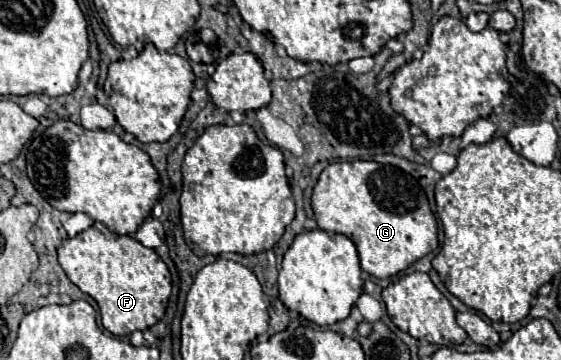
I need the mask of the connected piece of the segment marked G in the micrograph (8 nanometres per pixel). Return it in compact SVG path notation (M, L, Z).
M346 160L326 166L312 192L312 210L320 230L344 234L356 244L362 270L374 278L394 276L438 248L438 224L422 186L416 178L394 166L364 160Z

